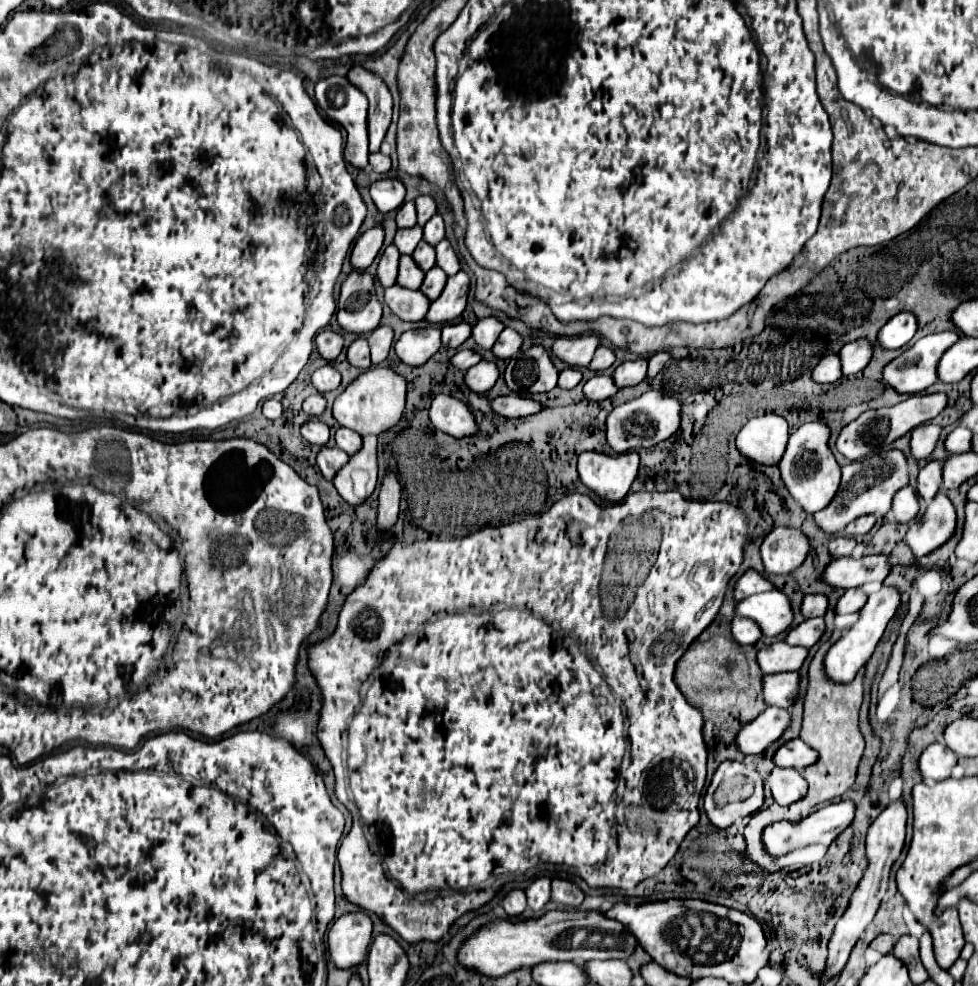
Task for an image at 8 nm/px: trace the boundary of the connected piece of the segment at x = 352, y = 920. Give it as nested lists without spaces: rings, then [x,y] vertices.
[[[365,911],[345,913],[333,921],[327,933],[327,945],[333,963],[341,969],[357,967],[363,963],[371,943],[371,931],[371,919]]]

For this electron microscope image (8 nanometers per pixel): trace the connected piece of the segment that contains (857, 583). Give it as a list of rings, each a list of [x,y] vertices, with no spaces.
[[[865,555],[861,559],[839,557],[833,559],[821,573],[821,581],[831,587],[849,589],[861,587],[869,581],[883,581],[891,569],[891,563],[885,555]]]

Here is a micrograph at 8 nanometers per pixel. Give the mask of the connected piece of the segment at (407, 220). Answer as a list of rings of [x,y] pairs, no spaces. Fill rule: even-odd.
[[[407,201],[397,211],[397,227],[413,227],[415,223],[417,223],[415,203],[413,201]]]

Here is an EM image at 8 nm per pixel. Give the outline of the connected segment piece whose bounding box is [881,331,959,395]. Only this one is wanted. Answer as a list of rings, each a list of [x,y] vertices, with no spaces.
[[[943,331],[943,333],[935,333],[935,335],[927,335],[923,339],[919,339],[913,347],[909,347],[907,351],[903,351],[899,357],[895,357],[893,361],[889,361],[883,367],[883,383],[891,389],[895,389],[897,393],[921,393],[927,387],[931,387],[937,381],[937,361],[943,355],[943,351],[947,347],[951,347],[957,341],[957,331]]]

